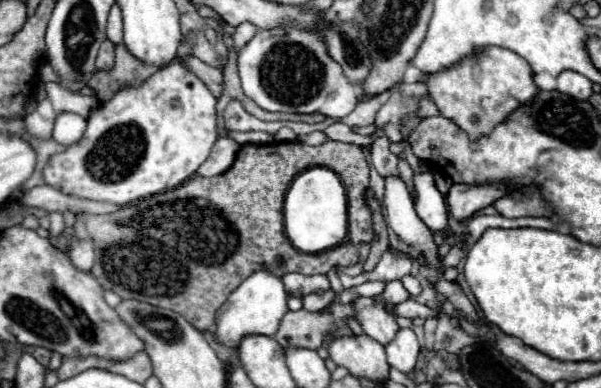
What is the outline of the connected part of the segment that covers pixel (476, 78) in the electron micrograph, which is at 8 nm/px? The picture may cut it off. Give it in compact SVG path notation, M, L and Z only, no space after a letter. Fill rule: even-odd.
M488 48L446 72L430 74L426 86L440 114L464 130L472 142L488 136L498 124L510 120L514 110L530 104L538 94L530 64L506 48Z

